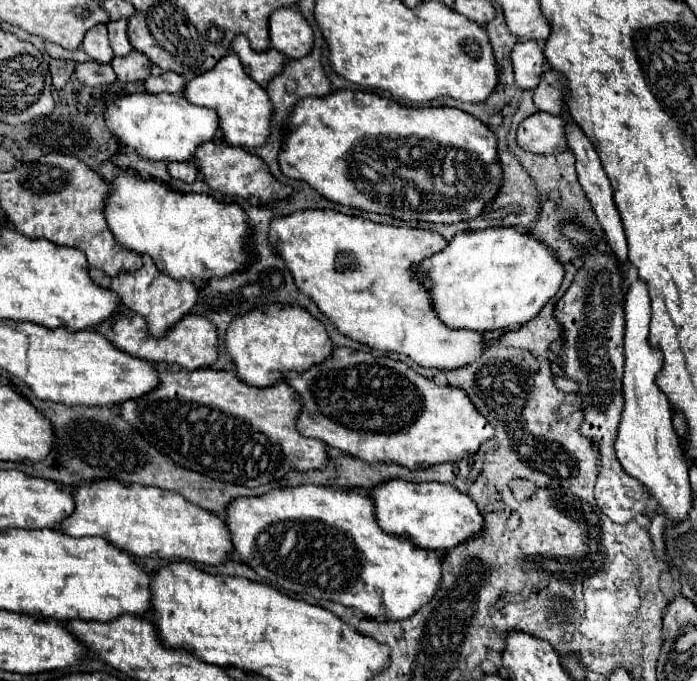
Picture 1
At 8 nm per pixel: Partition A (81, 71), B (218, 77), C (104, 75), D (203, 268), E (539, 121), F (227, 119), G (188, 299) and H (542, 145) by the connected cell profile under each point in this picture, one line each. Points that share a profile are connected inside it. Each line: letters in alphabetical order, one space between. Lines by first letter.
A C
B F
D
E H
G

